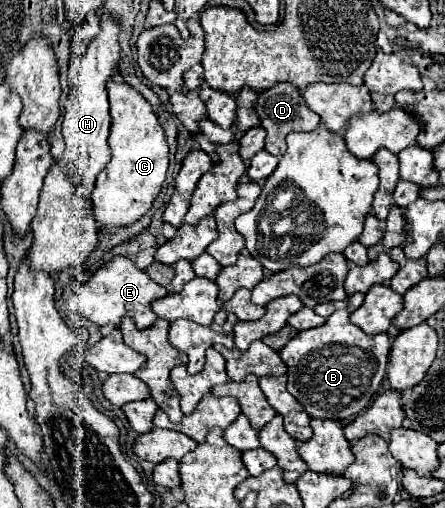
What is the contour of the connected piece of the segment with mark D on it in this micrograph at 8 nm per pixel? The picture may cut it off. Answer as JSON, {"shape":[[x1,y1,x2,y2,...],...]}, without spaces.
{"shape":[[279,83,267,91,261,91,259,93,259,99,257,99,257,109,259,113,259,119,261,119,261,125,263,129,267,131,267,137,265,137,265,149,275,155,275,157,281,157,285,153,285,137,293,131,311,131,311,129,317,129,321,119,317,113,313,113,297,87,293,85,287,85,287,83]]}

